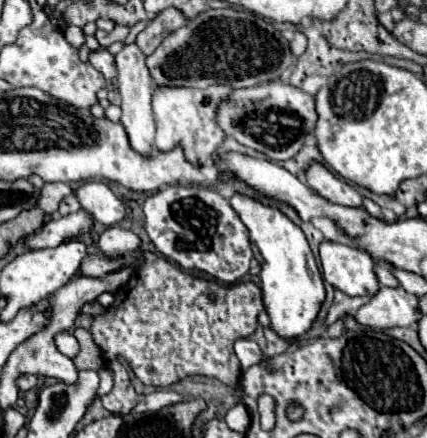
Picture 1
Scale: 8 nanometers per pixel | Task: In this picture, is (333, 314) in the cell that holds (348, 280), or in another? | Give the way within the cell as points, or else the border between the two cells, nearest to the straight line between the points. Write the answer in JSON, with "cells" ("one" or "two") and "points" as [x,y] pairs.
{"cells":"two","points":[[336,291],[341,291],[343,292],[343,294],[346,294],[350,297],[370,297]]}

